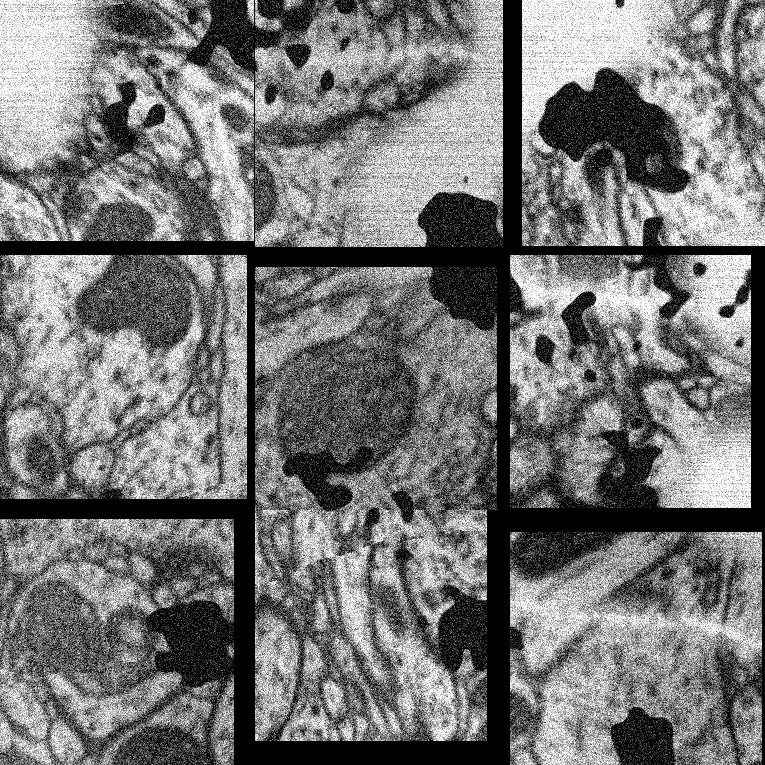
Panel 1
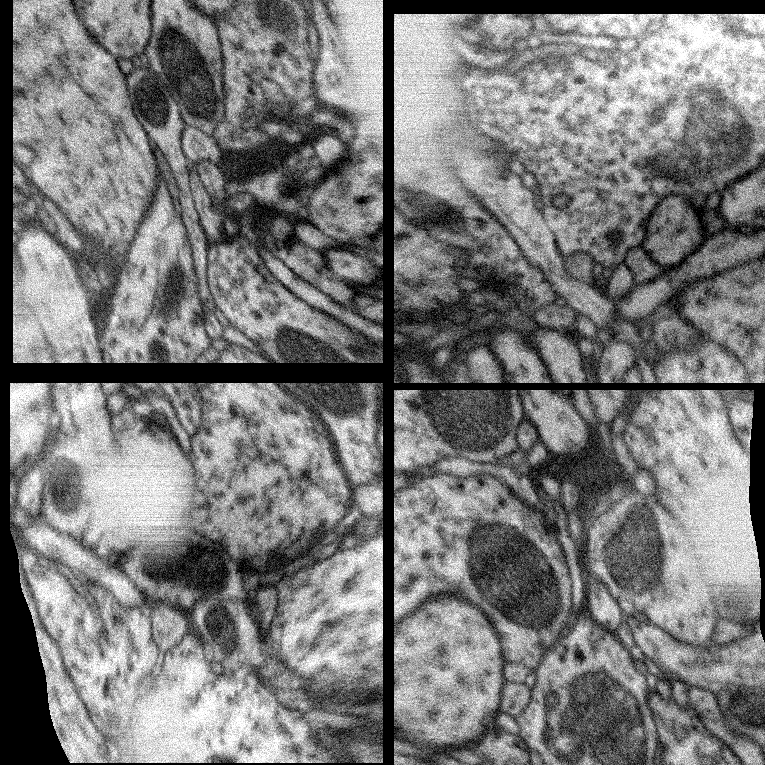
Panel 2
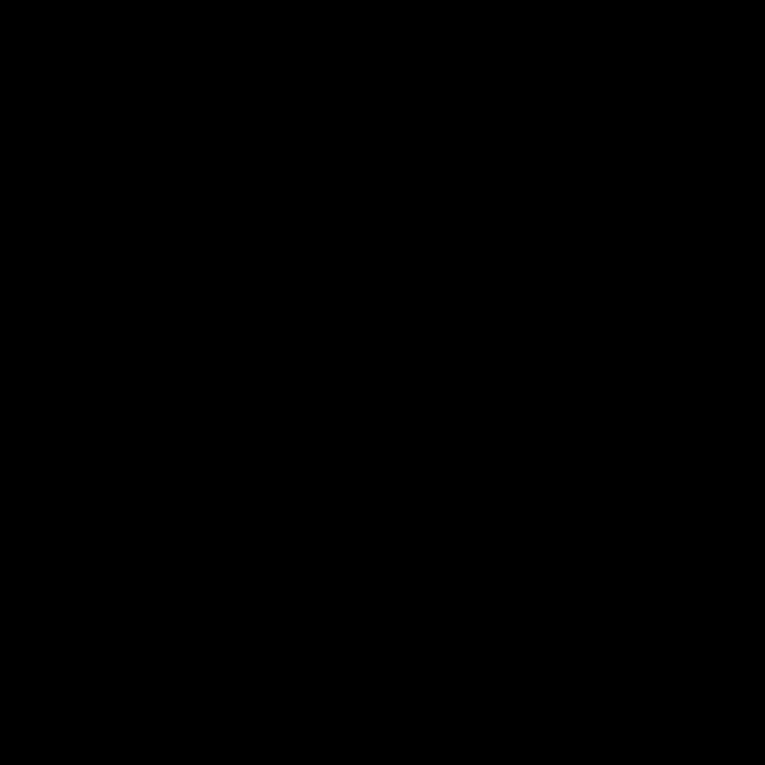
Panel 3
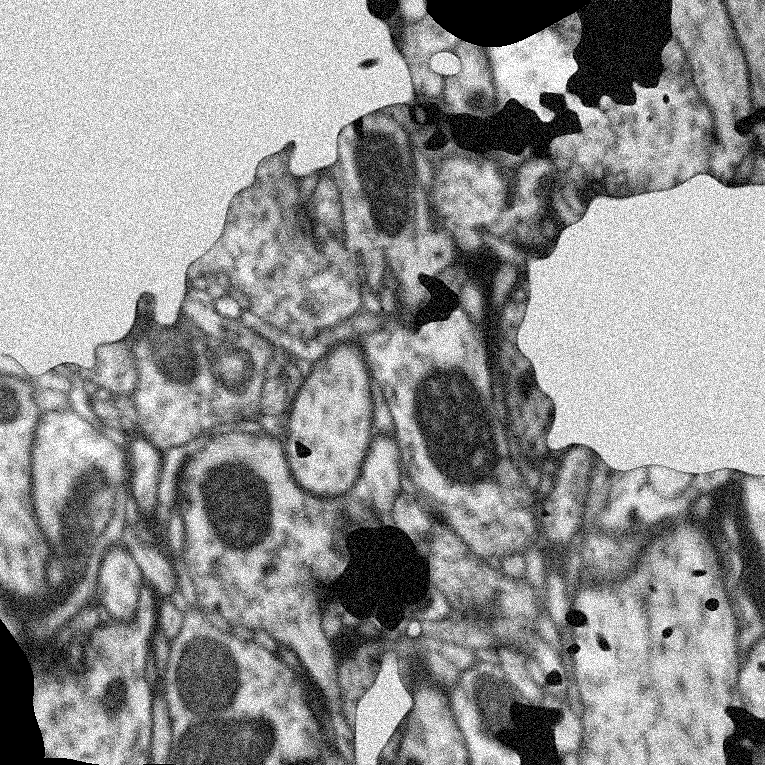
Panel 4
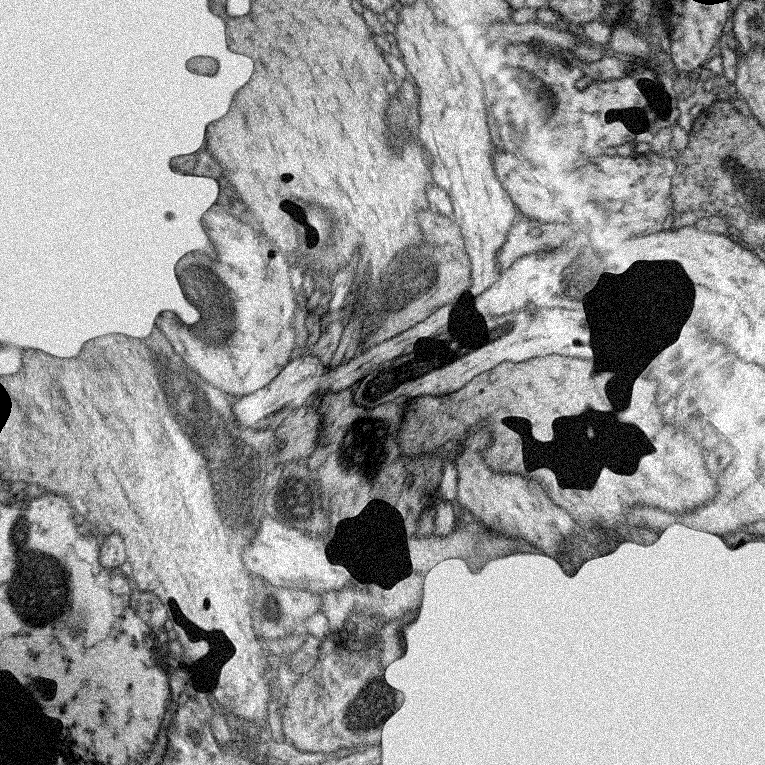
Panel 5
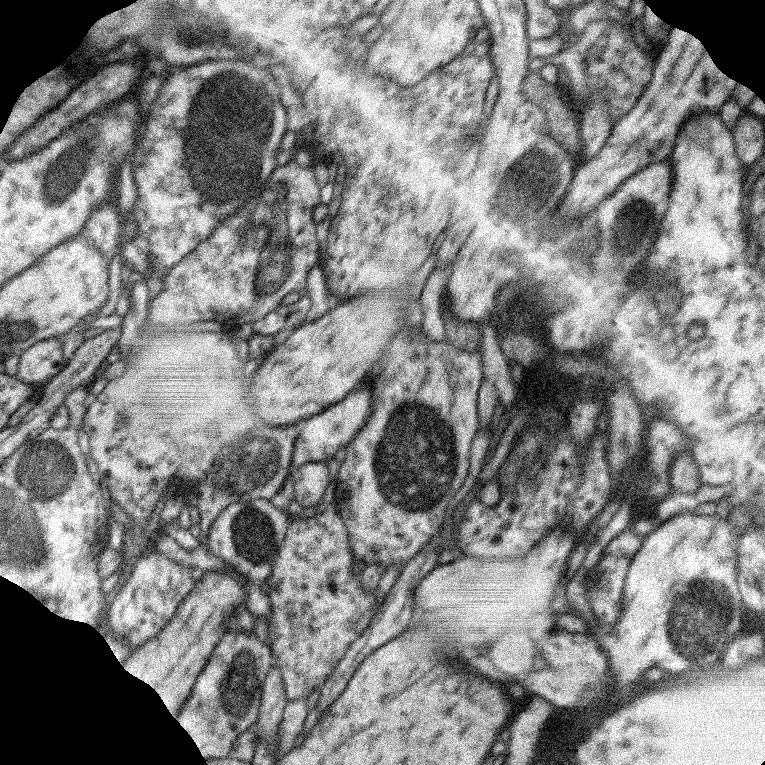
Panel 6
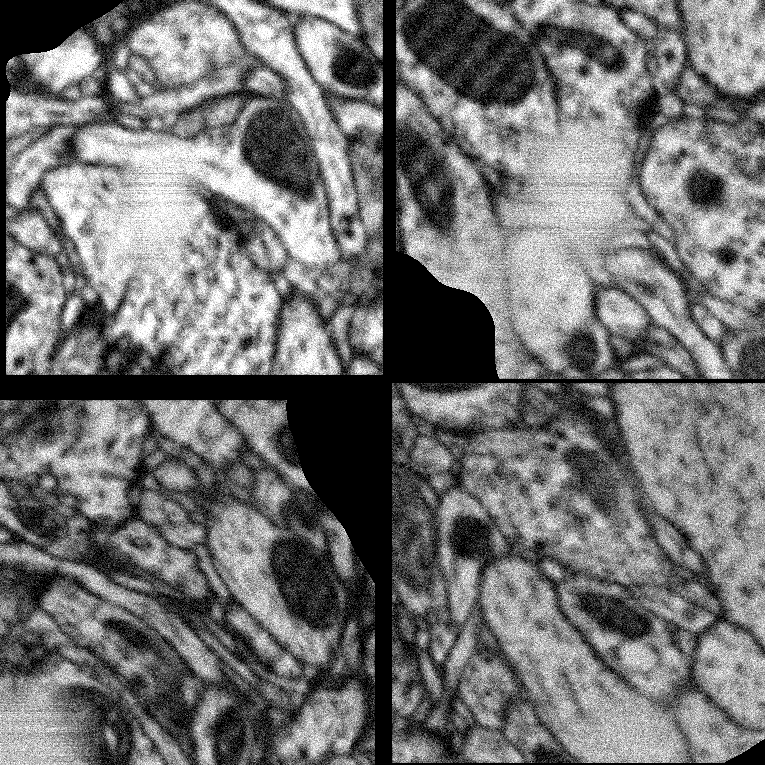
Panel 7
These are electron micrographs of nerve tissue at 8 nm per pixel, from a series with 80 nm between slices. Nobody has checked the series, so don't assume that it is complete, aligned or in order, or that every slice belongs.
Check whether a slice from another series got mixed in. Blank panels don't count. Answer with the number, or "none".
5

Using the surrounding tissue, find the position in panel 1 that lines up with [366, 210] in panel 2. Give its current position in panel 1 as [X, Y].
[336, 36]

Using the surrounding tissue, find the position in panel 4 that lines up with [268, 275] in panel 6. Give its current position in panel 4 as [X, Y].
[228, 371]

